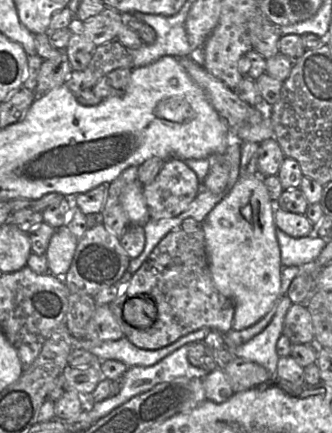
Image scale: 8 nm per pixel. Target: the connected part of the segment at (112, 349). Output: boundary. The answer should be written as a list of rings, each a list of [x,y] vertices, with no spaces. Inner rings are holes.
[[[201,328],[157,350],[139,348],[132,344],[125,336],[114,341],[77,339],[72,336],[70,344],[72,349],[84,349],[92,353],[99,362],[110,359],[120,361],[128,368],[137,366],[149,367],[188,343],[202,342],[212,331],[210,328]]]

